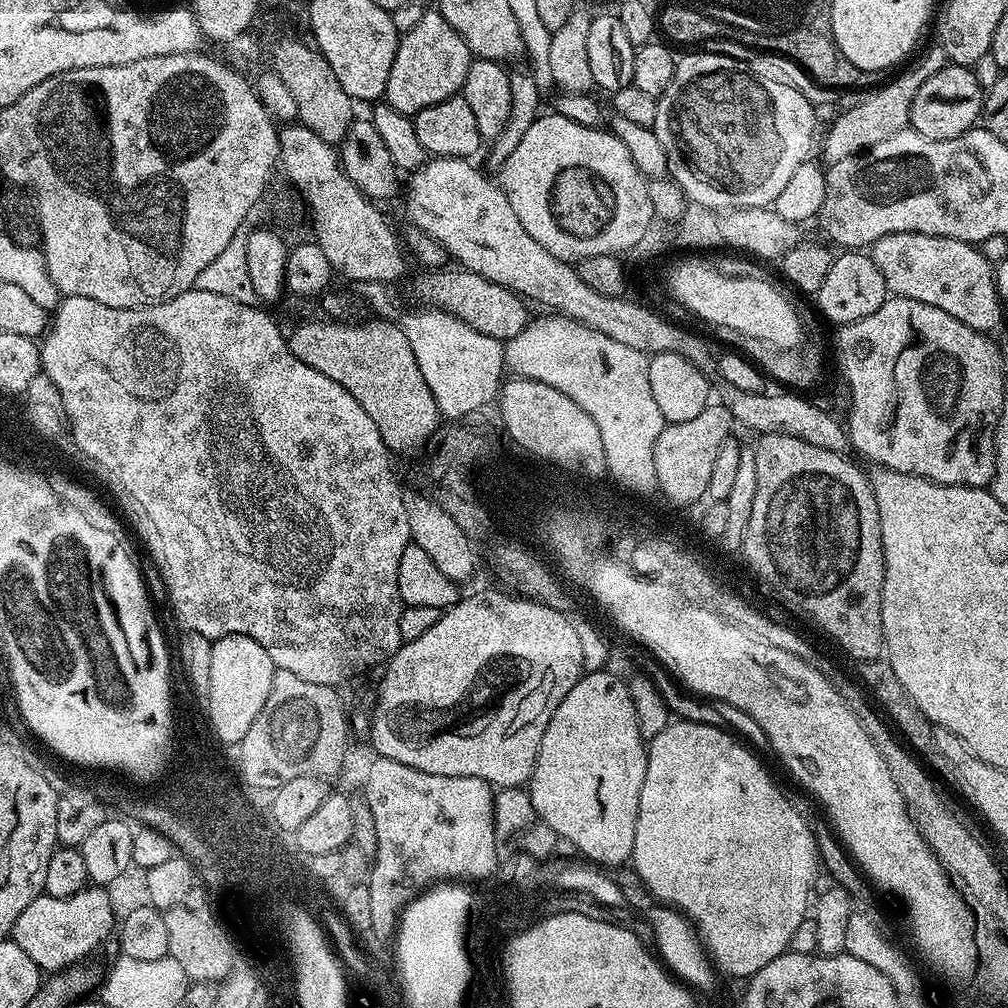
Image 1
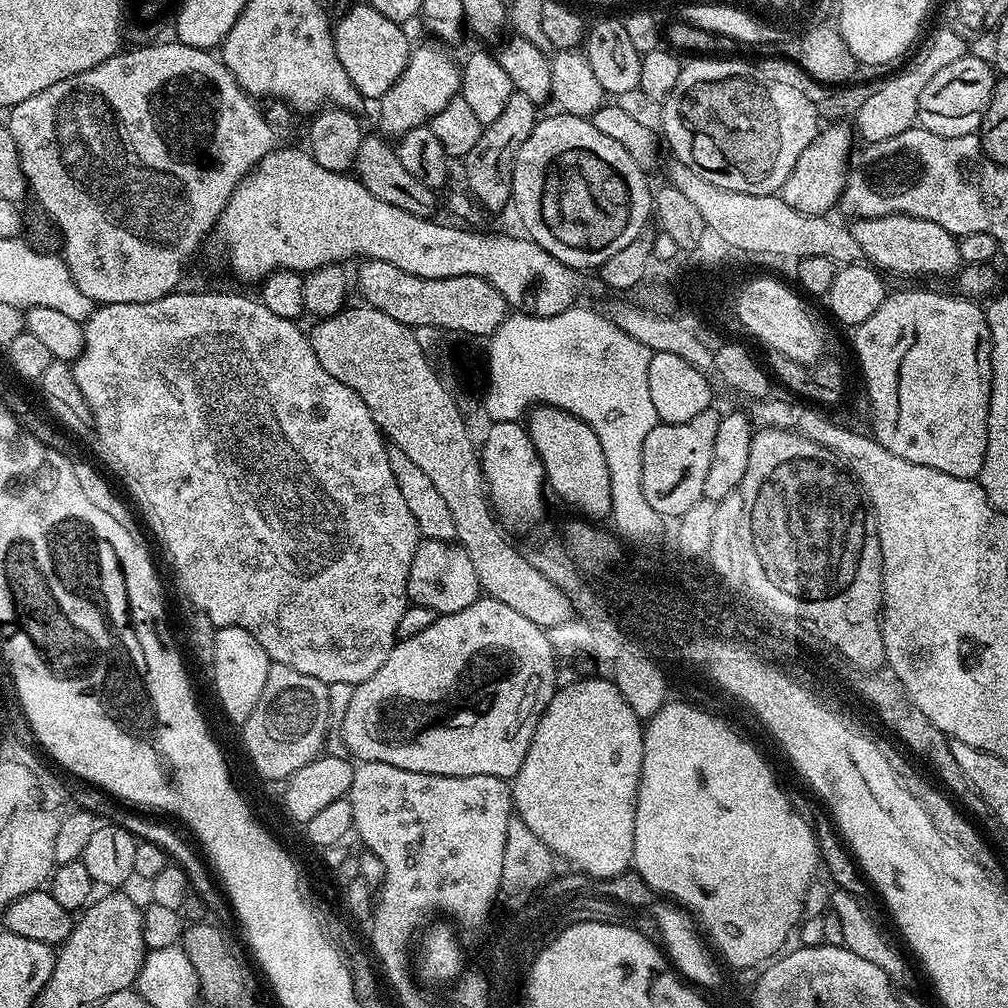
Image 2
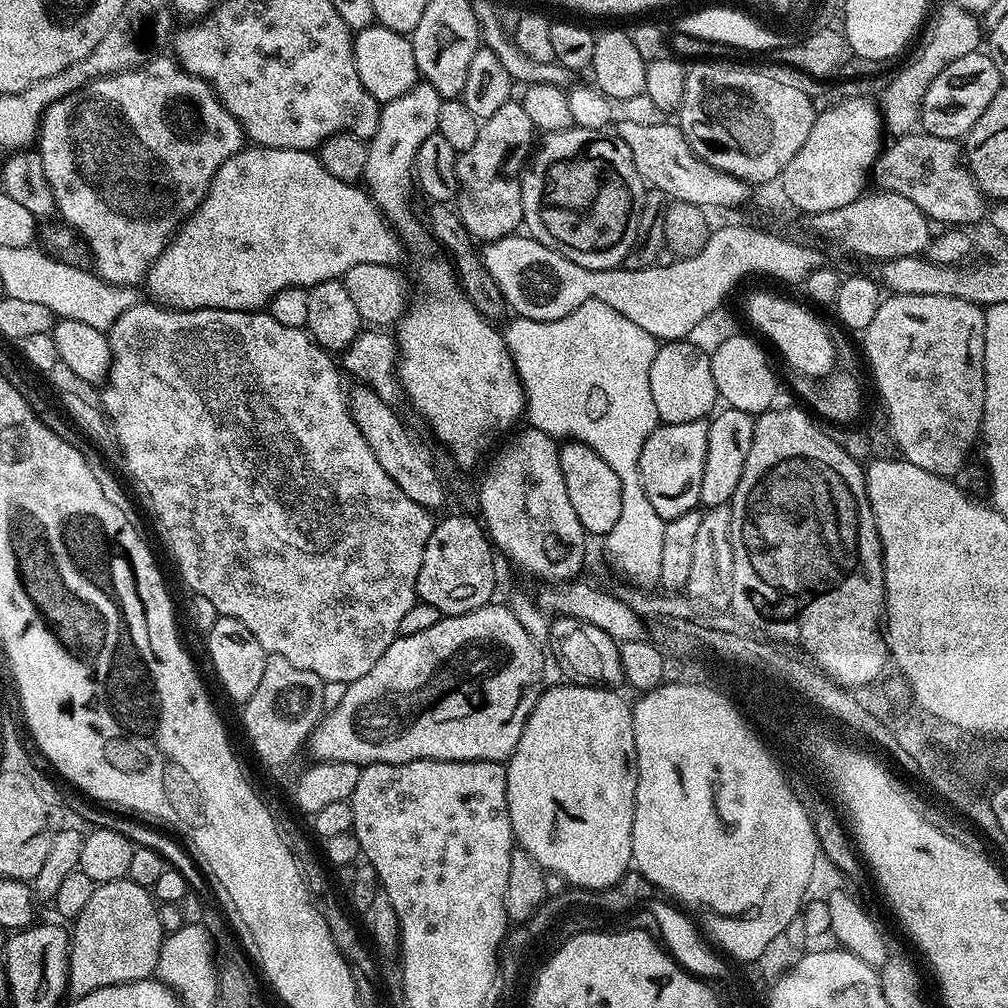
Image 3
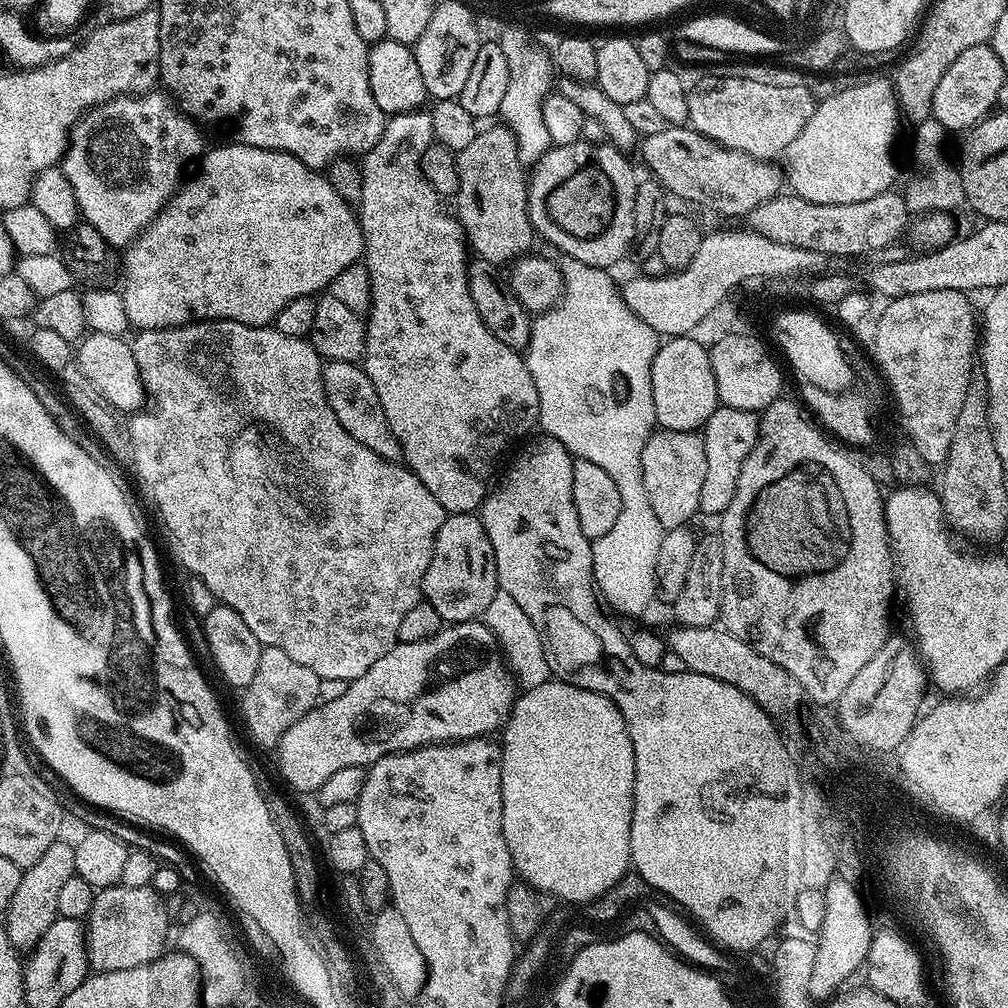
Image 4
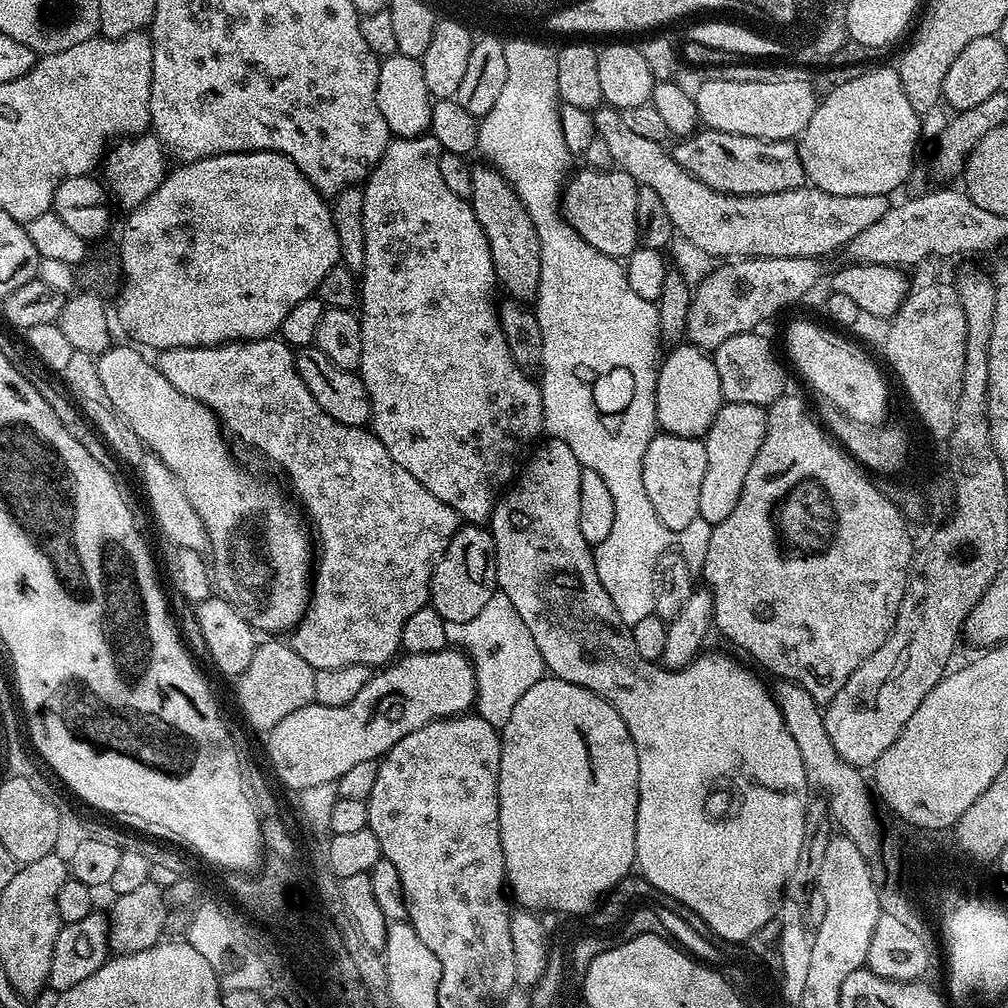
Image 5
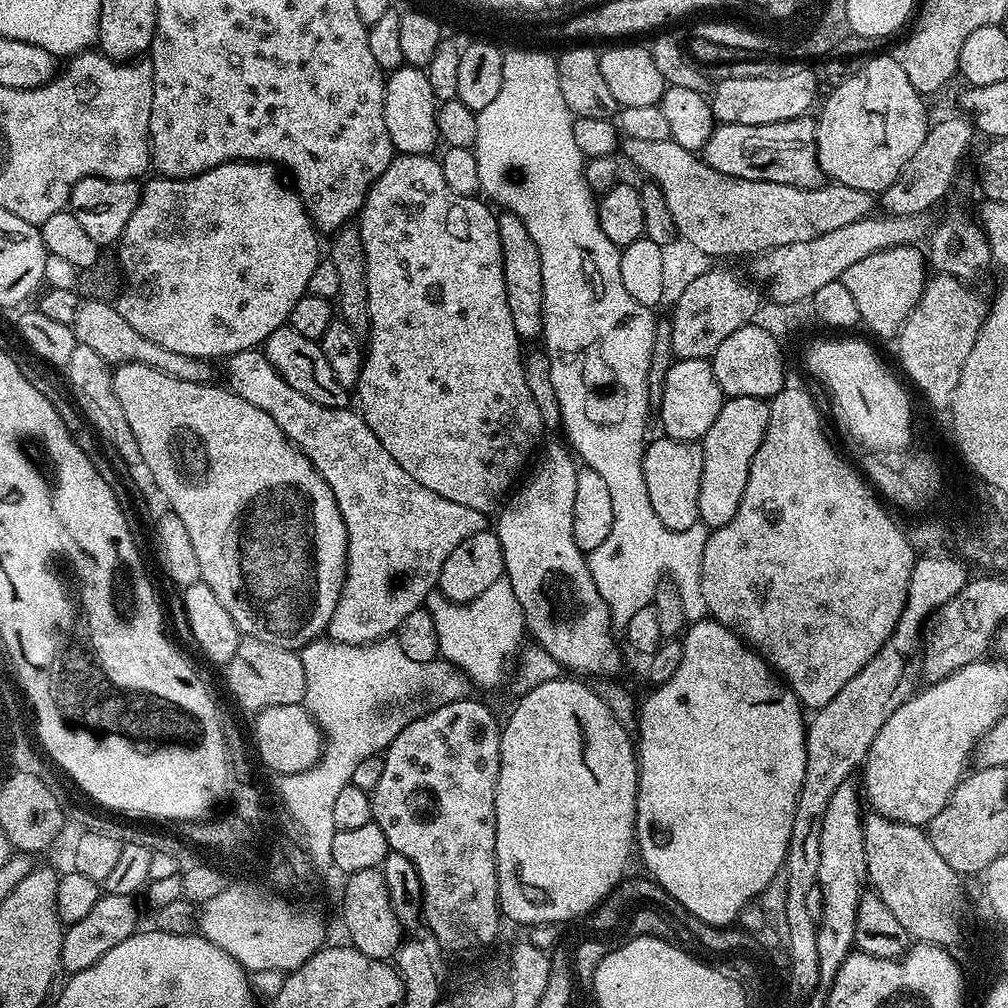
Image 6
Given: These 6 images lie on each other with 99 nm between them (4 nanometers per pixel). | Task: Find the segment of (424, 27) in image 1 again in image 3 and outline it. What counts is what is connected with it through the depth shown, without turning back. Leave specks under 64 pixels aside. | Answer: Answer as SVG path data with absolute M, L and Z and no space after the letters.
M418 82L410 90L406 90L406 94L402 94L402 98L394 98L389 104L383 105L378 118L378 130L370 137L368 144L368 157L366 158L366 170L363 179L368 180L366 183L366 191L372 200L380 207L380 211L384 213L388 223L396 229L397 233L405 241L412 240L419 234L420 228L422 232L422 224L416 221L416 216L412 213L412 192L414 193L414 158L418 154L418 146L422 146L422 142L426 142L426 138L430 134L437 132L438 126L438 110L440 109L440 94L434 86L425 82Z

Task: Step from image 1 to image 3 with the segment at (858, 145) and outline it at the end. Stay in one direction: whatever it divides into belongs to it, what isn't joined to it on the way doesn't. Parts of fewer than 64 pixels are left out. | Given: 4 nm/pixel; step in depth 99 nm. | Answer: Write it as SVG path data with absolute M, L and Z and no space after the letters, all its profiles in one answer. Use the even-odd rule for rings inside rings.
M955 2L944 4L923 25L919 33L920 45L916 53L909 58L908 64L900 68L900 73L889 79L883 92L878 96L880 119L885 133L889 137L899 138L911 136L920 128L920 111L922 98L926 98L926 90L930 90L930 82L950 66L950 62L958 62L958 58L966 58L966 54L977 51L982 44L982 24L973 13L960 8ZM933 15L933 16L932 16ZM932 20L932 21L931 21ZM981 32L981 36L980 36Z

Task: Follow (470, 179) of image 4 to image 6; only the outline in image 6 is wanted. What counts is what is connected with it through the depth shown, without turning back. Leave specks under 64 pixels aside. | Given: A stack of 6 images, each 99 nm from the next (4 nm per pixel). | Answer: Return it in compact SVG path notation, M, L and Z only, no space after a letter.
M501 211L497 215L498 238L502 242L502 274L506 278L506 306L510 306L510 318L521 341L539 341L544 335L544 295L542 294L542 258L538 258L538 246L530 238L522 218L513 212Z

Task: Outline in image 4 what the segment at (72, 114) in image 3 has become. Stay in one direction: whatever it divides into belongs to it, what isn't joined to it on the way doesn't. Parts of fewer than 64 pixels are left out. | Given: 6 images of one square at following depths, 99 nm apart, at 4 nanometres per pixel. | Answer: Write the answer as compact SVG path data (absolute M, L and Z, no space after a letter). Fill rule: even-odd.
M164 90L134 96L115 96L100 107L91 108L72 127L68 149L64 151L62 161L66 182L70 182L76 204L80 207L80 216L98 230L107 244L117 250L127 249L176 195L189 171L188 164L195 165L204 156L206 145L200 131L201 125L181 110L177 101ZM128 132L145 148L145 152L128 152Z

